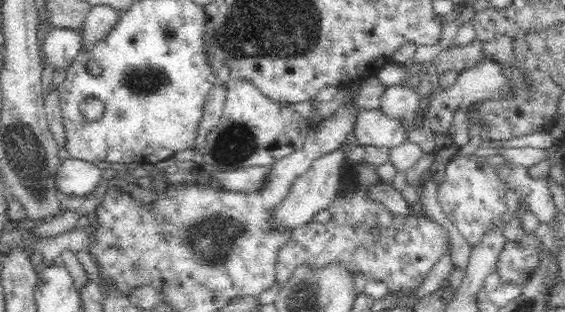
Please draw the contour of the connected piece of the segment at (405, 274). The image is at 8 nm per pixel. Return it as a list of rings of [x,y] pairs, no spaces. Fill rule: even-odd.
[[[345,160],[340,162],[339,172],[340,182],[326,208],[330,212],[330,220],[312,221],[300,226],[288,238],[276,254],[276,284],[284,285],[300,267],[342,267],[352,279],[360,274],[367,281],[384,282],[393,294],[412,294],[424,283],[439,258],[449,250],[448,233],[429,218],[392,214],[382,202],[372,200],[371,187],[360,186],[355,179],[355,171]],[[312,252],[318,252],[322,258],[304,256]]]

